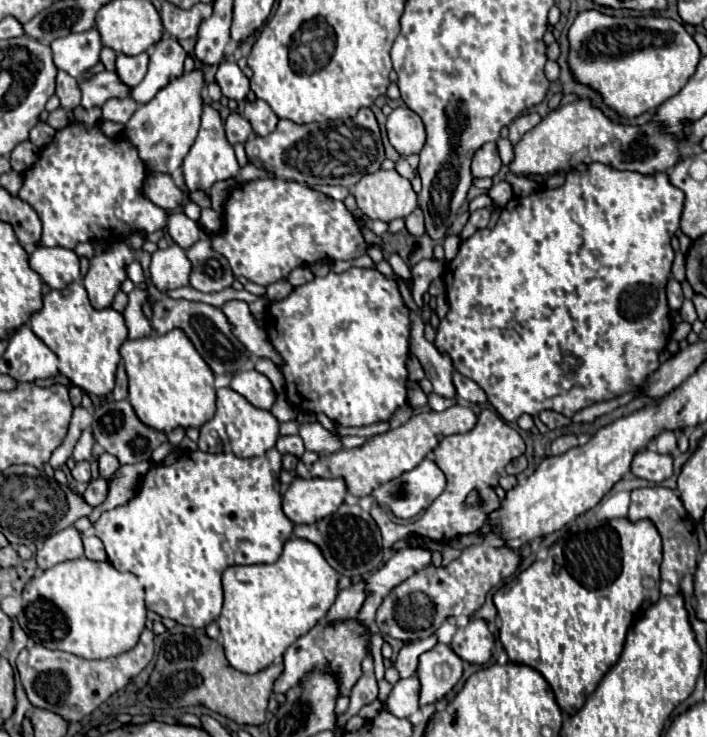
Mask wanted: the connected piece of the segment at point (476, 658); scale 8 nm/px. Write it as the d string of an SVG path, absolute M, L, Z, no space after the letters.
M470 618L466 626L458 626L450 648L470 664L486 664L490 660L494 646L494 636L488 624L478 618Z

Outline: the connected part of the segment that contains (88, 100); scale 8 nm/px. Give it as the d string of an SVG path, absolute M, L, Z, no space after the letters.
M100 72L100 74L92 74L90 78L80 78L78 80L78 88L82 94L80 106L90 110L90 108L100 108L104 106L106 100L110 98L128 98L130 90L124 88L124 84L120 84L120 78L116 76L116 72Z

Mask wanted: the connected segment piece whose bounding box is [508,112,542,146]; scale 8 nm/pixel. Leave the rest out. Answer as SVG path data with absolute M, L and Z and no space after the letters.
M532 112L532 114L524 114L524 116L520 116L520 118L516 118L510 126L508 126L508 130L510 130L510 142L516 146L518 142L520 142L520 138L526 134L526 132L530 132L532 128L536 128L538 124L540 124L540 116L536 114L536 112Z

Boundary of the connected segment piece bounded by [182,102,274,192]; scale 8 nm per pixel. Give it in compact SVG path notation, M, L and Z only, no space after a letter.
M204 102L204 110L202 110L202 126L200 126L200 132L198 132L198 138L194 140L188 156L184 158L184 164L182 164L182 170L184 170L184 180L186 180L186 186L188 190L204 190L208 192L216 182L220 180L230 180L234 178L236 182L252 182L252 180L260 180L260 178L270 178L274 174L266 172L266 170L260 170L256 168L252 162L248 162L246 166L240 166L236 156L234 156L234 150L232 146L228 144L226 136L224 136L224 122L218 114L218 110L214 110L208 102Z

